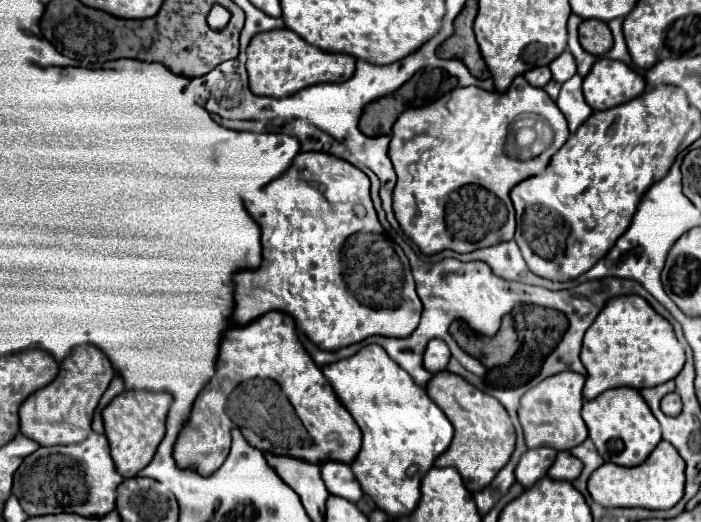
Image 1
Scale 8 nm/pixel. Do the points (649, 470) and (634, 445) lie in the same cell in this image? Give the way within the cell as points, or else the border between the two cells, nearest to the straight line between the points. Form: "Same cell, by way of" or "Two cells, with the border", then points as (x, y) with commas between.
Two cells, with the border (604, 463), (613, 463), (626, 467), (638, 466), (649, 457), (649, 454), (655, 450), (657, 444), (662, 441)

